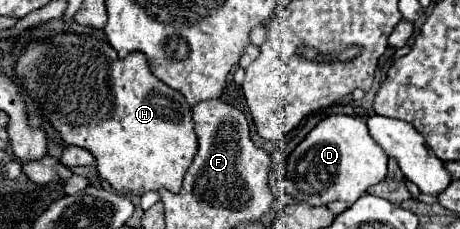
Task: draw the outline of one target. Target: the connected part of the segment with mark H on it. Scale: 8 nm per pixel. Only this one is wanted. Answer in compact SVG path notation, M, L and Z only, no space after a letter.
M56 33L52 39L30 43L26 51L22 51L16 65L16 79L40 105L40 115L52 123L66 145L88 149L96 157L98 175L108 181L112 189L134 195L162 187L172 193L180 191L184 173L198 151L192 109L182 95L150 71L148 59L142 53L130 53L122 61L104 41L88 35Z

